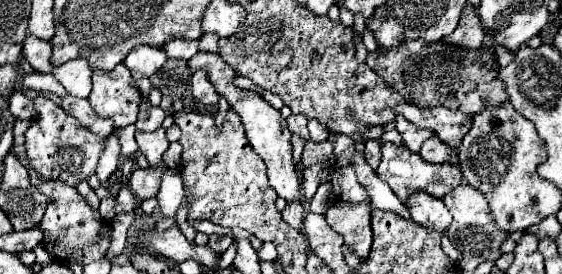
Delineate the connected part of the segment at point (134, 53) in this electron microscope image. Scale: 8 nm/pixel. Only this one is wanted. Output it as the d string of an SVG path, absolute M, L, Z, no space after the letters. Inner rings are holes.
M138 45L138 49L132 49L124 61L124 65L130 69L132 79L138 81L140 77L154 75L162 63L166 61L166 53L162 47L150 47L150 45Z

